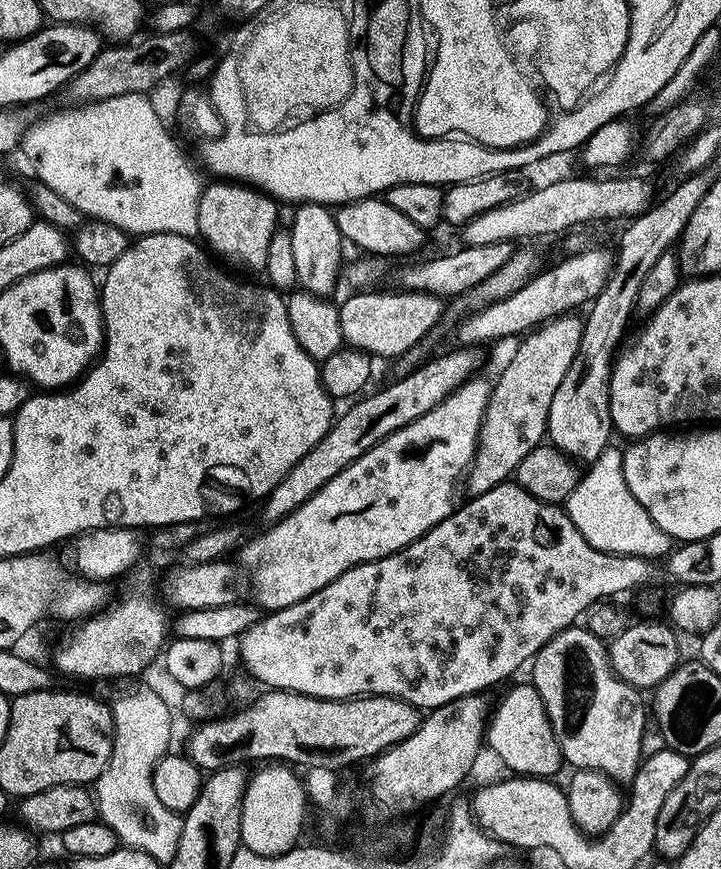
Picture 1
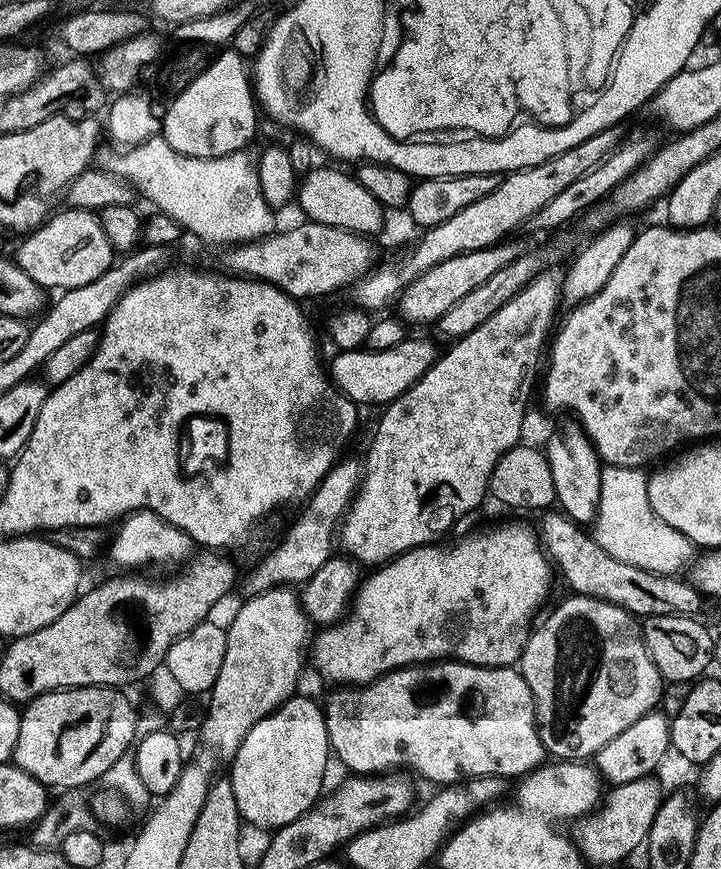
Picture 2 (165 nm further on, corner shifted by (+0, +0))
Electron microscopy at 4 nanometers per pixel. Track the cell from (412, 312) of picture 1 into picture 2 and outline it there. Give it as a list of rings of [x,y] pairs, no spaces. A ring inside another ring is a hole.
[[[501,242],[492,245],[491,248],[473,252],[461,252],[459,256],[452,256],[446,262],[434,266],[417,276],[415,280],[411,280],[398,297],[399,319],[409,325],[411,325],[410,323],[435,325],[436,320],[442,318],[442,314],[446,314],[446,310],[450,310],[450,306],[454,306],[454,302],[458,302],[466,294],[470,294],[470,290],[482,286],[482,282],[486,282],[486,278],[498,274],[498,270],[502,270],[504,266],[510,266],[522,255],[522,248],[508,243],[512,242]]]

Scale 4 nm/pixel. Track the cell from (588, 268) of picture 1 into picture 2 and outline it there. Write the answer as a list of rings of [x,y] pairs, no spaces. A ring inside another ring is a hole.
[[[405,337],[405,339],[392,346],[389,350],[370,351],[367,348],[356,350],[339,351],[336,358],[328,364],[328,376],[337,389],[352,403],[363,406],[363,404],[380,404],[386,406],[396,400],[410,389],[424,376],[426,370],[432,368],[438,359],[438,351],[435,346],[426,338]]]

